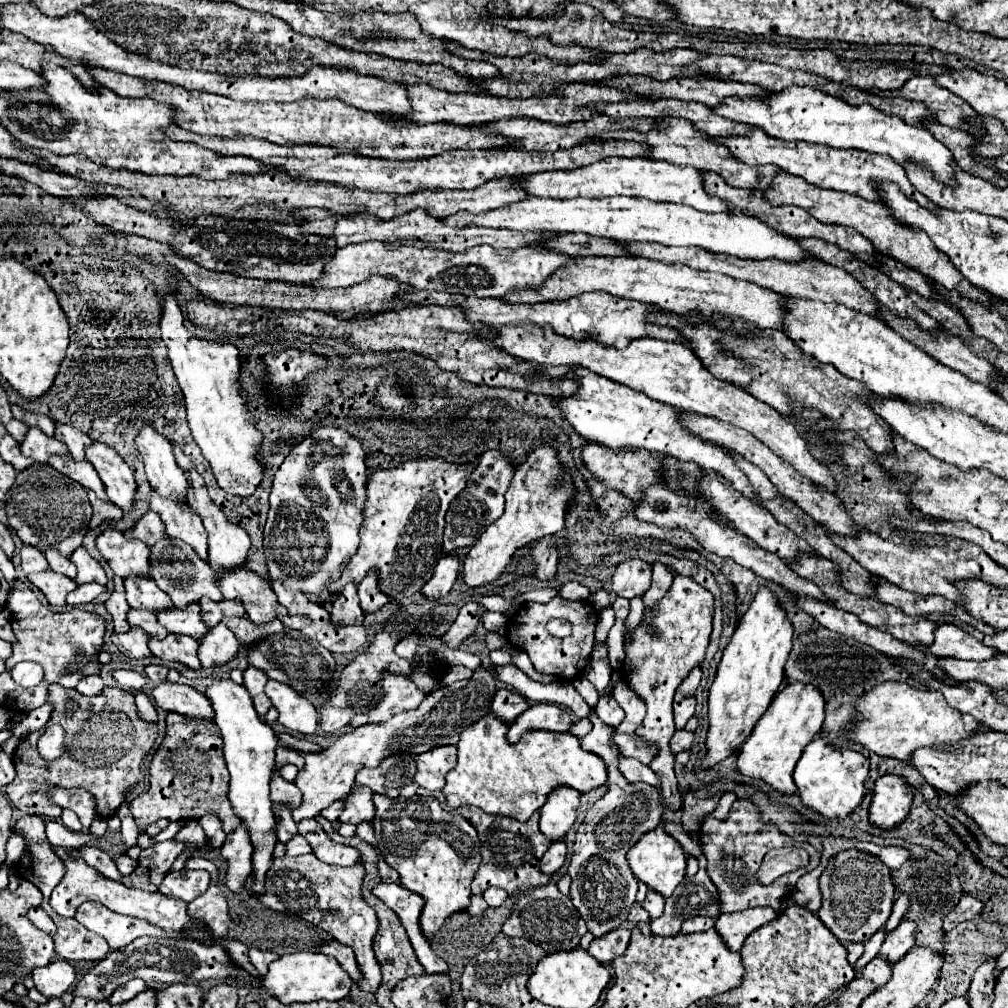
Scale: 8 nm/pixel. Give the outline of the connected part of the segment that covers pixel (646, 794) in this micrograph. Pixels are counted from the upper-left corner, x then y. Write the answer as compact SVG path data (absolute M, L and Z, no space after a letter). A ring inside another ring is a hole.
M595 714L591 722L593 722L593 730L581 738L581 746L604 760L607 766L608 790L599 802L593 804L593 808L585 816L585 822L577 830L577 840L573 844L573 858L569 864L569 876L573 880L571 900L575 908L579 910L581 918L587 922L589 932L593 936L603 936L611 930L617 930L627 920L629 908L635 902L637 878L629 870L625 856L645 832L661 824L665 806L661 802L657 788L643 782L631 784L625 780L625 776L617 770L619 750L611 740L613 728L605 726ZM611 868L615 868L615 874L619 876L611 876Z

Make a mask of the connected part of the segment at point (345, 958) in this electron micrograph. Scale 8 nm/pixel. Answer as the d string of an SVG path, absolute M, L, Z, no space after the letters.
M331 940L327 942L325 946L321 946L321 954L327 954L327 956L333 956L339 960L339 964L345 968L345 972L353 978L353 982L357 982L357 978L361 978L361 972L359 972L359 966L355 962L355 954L349 946L337 942L337 940Z

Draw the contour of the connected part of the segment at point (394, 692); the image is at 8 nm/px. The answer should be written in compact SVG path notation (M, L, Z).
M385 674L383 678L383 690L385 696L379 702L379 706L367 714L357 714L349 720L349 726L359 728L363 724L371 724L371 722L383 722L393 714L399 714L401 710L407 708L415 708L425 694L405 676L395 676L395 674Z

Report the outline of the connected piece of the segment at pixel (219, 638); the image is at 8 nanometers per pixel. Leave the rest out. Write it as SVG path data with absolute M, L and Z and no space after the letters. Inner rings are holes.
M223 622L211 628L199 642L199 660L203 668L215 668L227 664L239 652L241 652L241 644Z

